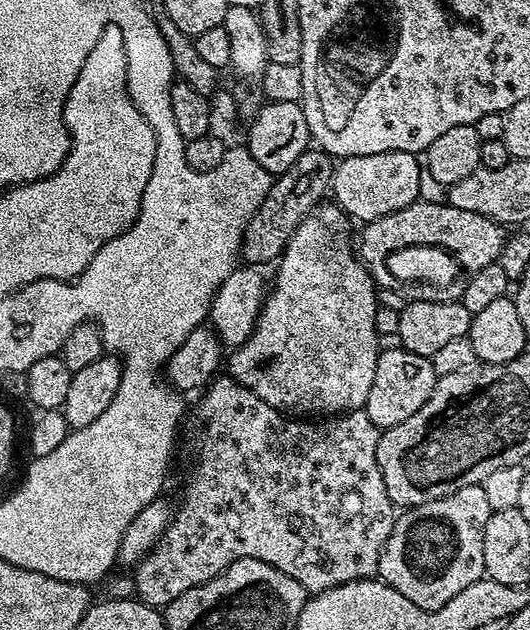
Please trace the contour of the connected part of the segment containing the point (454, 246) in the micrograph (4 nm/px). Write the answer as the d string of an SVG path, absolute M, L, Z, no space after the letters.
M417 201L406 205L406 209L398 209L398 213L386 213L386 217L365 222L363 227L364 232L358 235L358 255L365 264L383 264L392 251L407 246L434 246L458 257L459 266L468 273L497 262L506 238L505 228L496 220L482 213L470 213L467 209L454 209L446 201Z

